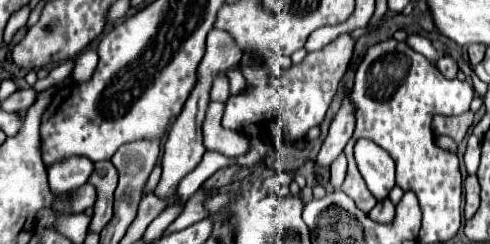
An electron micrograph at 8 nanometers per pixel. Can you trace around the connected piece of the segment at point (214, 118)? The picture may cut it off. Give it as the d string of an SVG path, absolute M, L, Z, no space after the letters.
M211 102L207 118L203 122L205 128L205 148L217 150L229 158L239 158L249 152L249 140L243 134L231 134L231 130L223 130L223 102Z

